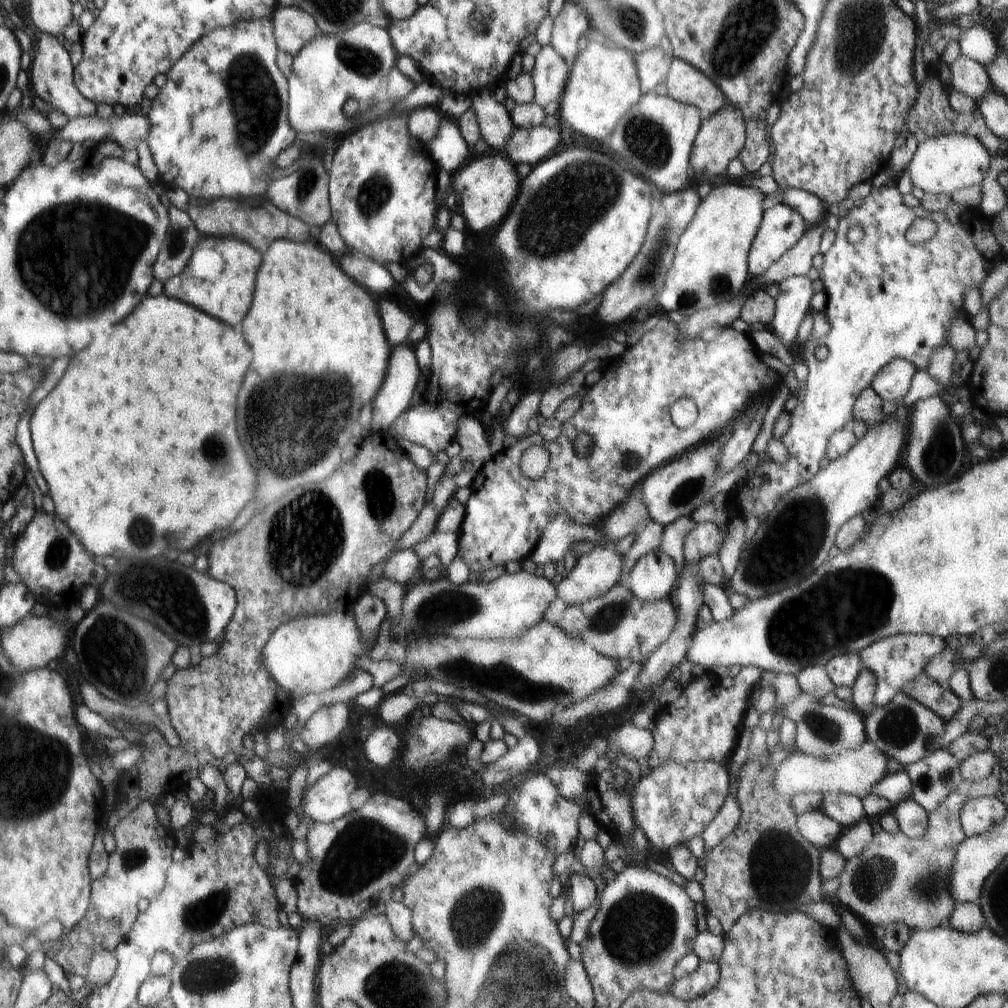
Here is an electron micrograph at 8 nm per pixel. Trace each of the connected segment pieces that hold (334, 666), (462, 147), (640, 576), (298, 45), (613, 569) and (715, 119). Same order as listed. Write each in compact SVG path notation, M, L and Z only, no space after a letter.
M352 609L338 610L332 614L303 615L282 623L264 645L262 663L293 699L334 689L357 670L358 658L368 648L372 646L362 640Z
M442 119L438 134L429 144L429 152L442 169L450 172L463 168L469 150L458 125Z
M660 550L640 557L628 573L626 584L642 602L662 600L676 589L678 573L673 559Z
M277 6L272 13L274 38L280 51L294 58L316 34L319 28L306 10L297 6Z
M610 543L604 547L595 545L591 552L577 555L577 561L571 572L555 587L557 597L564 604L584 604L588 600L602 596L619 583L623 564L623 555L616 551L615 544Z
M728 106L716 112L708 120L702 121L696 135L689 162L691 173L696 176L705 176L706 179L714 179L717 176L725 177L728 165L742 152L745 140L746 124L740 111Z

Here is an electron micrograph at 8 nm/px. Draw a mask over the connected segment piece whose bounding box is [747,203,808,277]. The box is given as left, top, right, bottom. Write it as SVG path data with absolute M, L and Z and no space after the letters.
M776 204L764 210L747 260L751 277L764 274L804 236L808 225L799 212L787 204Z

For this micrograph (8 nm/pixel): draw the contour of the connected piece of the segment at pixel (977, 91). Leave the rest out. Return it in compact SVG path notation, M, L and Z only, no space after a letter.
M960 55L948 65L952 88L966 94L977 101L988 96L992 82L982 64L967 56Z

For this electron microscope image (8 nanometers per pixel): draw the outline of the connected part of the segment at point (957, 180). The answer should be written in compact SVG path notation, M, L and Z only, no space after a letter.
M952 133L928 138L923 143L918 143L916 154L908 163L905 172L908 172L913 186L925 193L932 196L951 195L962 187L968 188L980 184L987 175L991 160L990 152L976 137L967 133Z

